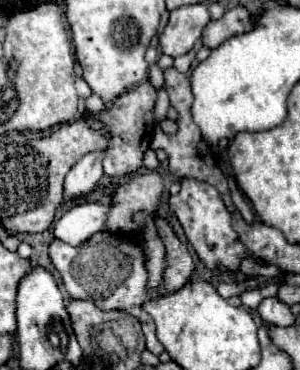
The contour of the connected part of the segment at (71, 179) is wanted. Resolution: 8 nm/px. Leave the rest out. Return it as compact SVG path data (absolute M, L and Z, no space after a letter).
M88 153L70 169L64 181L66 197L82 197L96 187L102 179L102 157L104 153Z

